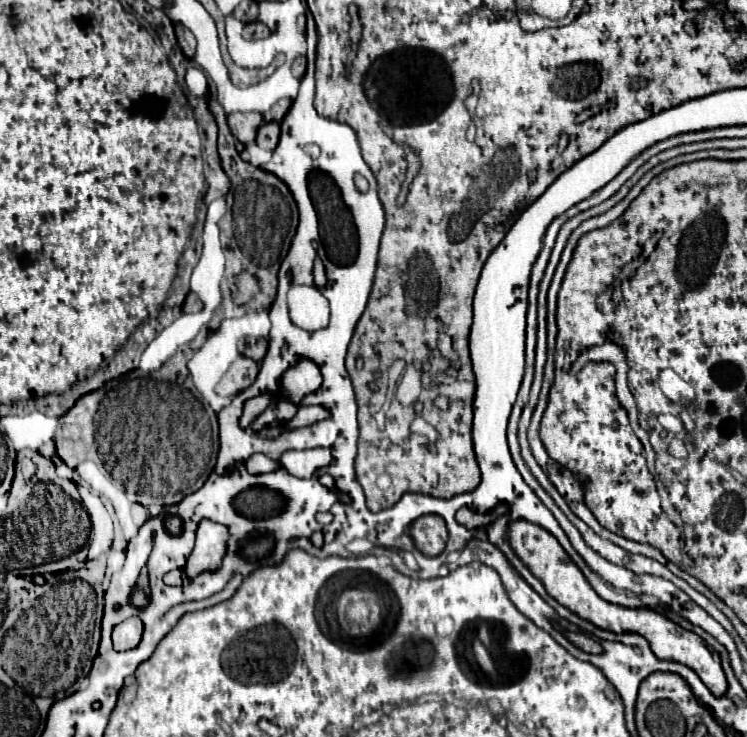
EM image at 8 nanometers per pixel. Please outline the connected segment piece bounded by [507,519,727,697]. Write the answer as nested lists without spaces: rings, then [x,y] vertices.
[[[521,519],[521,521],[509,523],[507,535],[509,535],[509,545],[515,551],[515,555],[545,585],[547,593],[555,601],[559,601],[563,607],[567,607],[569,611],[573,611],[581,619],[591,621],[593,625],[597,625],[601,629],[615,631],[615,633],[639,633],[639,635],[643,635],[649,641],[651,651],[659,659],[677,661],[677,663],[691,667],[695,673],[701,673],[699,677],[703,679],[703,683],[707,683],[707,687],[711,689],[711,693],[715,697],[719,697],[727,691],[727,679],[725,679],[725,673],[721,669],[721,659],[699,635],[695,635],[693,631],[685,631],[683,627],[679,627],[677,623],[669,621],[667,617],[663,617],[661,613],[657,613],[653,609],[631,609],[631,607],[613,605],[613,603],[601,599],[593,591],[593,587],[587,583],[587,579],[583,577],[579,567],[569,559],[569,555],[559,545],[559,541],[551,533],[547,533],[543,527]]]

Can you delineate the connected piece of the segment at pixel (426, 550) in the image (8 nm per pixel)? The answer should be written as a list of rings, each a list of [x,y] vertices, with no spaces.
[[[421,515],[409,525],[409,535],[415,547],[429,557],[439,555],[447,543],[447,529],[439,515]]]

